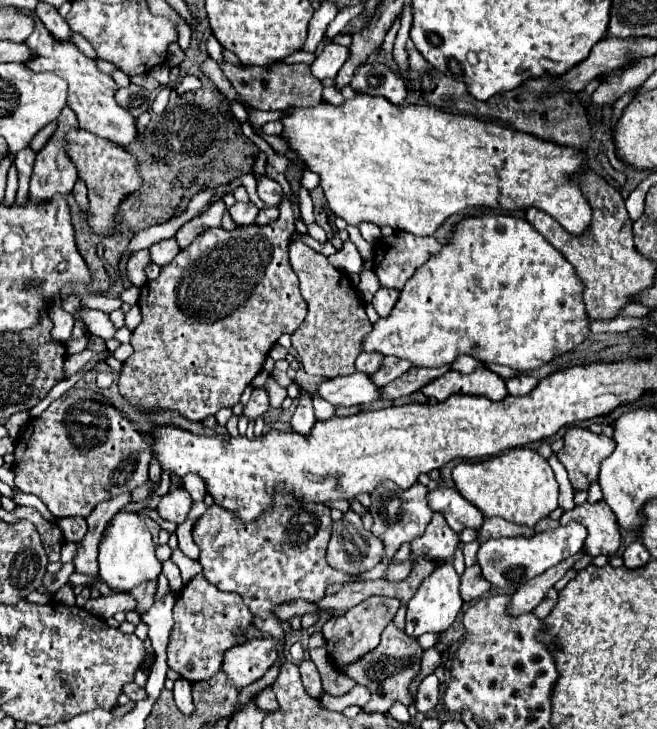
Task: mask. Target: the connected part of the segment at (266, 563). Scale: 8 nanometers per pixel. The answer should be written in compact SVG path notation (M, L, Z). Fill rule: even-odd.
M279 496L279 500L275 500L275 508L271 508L271 512L265 512L263 516L259 516L259 520L253 520L251 524L235 520L235 516L231 516L231 510L213 504L199 518L199 524L193 530L193 540L201 548L199 564L203 566L203 574L207 576L207 580L215 584L219 590L237 592L255 616L271 618L273 608L277 608L283 602L291 602L297 598L319 602L325 596L325 588L329 584L349 582L349 574L333 570L325 560L331 524L333 520L325 504L291 504L287 496Z

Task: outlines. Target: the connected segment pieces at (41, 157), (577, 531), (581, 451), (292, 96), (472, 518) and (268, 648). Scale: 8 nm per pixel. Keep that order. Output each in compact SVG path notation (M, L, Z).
M63 108L57 122L59 122L59 126L57 126L53 138L37 154L37 160L35 160L31 188L29 188L29 196L31 196L31 200L35 200L35 204L37 202L43 204L43 202L51 200L51 196L55 196L55 194L67 196L77 182L75 180L77 170L71 164L71 160L67 158L65 142L63 142L63 134L67 130L77 128L75 114L69 108Z
M569 522L567 526L559 526L555 530L545 530L541 534L535 534L531 538L491 538L479 544L477 552L477 564L481 566L481 574L487 582L491 582L497 588L503 588L507 592L515 592L521 584L527 580L543 574L547 568L559 564L561 560L567 560L575 556L587 538L587 530L579 522Z
M569 428L563 440L565 446L557 452L557 458L565 466L573 490L589 490L599 476L601 460L613 452L615 440L591 434L585 428Z
M275 62L269 68L261 66L233 66L221 64L223 74L239 92L239 96L257 110L287 110L287 108L311 108L321 102L323 84L311 74L309 64L281 64Z
M439 484L435 490L427 492L427 504L433 512L443 514L447 526L457 534L465 528L481 528L483 524L483 514L471 502L463 500L455 488Z
M257 638L243 646L229 648L223 660L223 670L237 688L243 688L259 680L273 666L277 654L279 642L275 638Z

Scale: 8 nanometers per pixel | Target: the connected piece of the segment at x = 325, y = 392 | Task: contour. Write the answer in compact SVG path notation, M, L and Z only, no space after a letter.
M355 372L351 376L343 376L343 378L323 380L317 388L317 394L323 400L327 400L329 404L333 404L335 408L337 406L367 404L367 402L381 398L377 386L363 372Z

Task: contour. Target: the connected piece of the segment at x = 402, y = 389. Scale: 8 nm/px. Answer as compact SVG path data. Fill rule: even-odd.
M439 366L439 368L411 368L409 372L405 372L403 376L399 376L399 380L393 380L391 384L383 386L383 400L395 400L401 396L409 396L417 390L421 390L425 384L429 384L431 380L443 376L449 370L449 366Z

